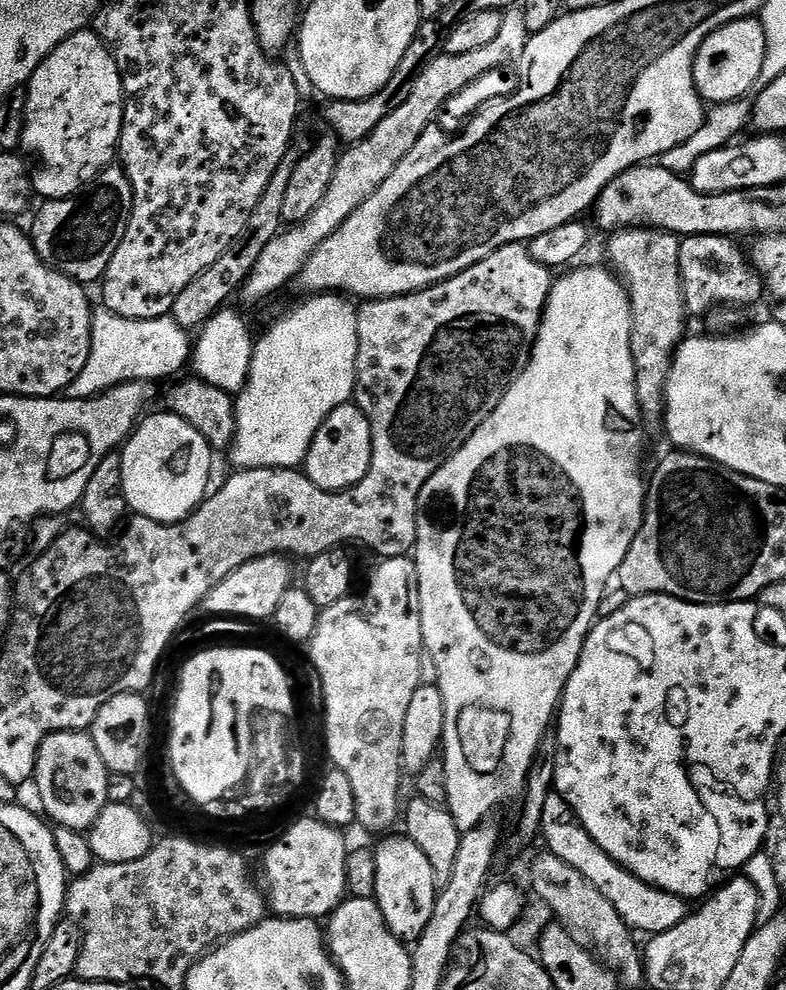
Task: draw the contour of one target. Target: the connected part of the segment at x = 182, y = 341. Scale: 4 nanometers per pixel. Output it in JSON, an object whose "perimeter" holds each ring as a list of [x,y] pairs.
{"perimeter":[[[100,310],[92,318],[90,356],[82,374],[70,382],[66,396],[70,400],[88,400],[92,396],[116,388],[120,384],[157,382],[176,376],[190,360],[190,336],[172,320],[171,315],[153,320],[131,320],[107,310]]]}

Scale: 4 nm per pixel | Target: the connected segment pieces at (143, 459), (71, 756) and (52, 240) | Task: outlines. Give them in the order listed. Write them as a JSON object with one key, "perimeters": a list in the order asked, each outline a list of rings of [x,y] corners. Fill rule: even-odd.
{"perimeters":[[[[160,410],[157,416],[145,415],[136,425],[119,453],[122,470],[122,490],[129,509],[136,516],[153,520],[156,524],[183,524],[209,495],[208,479],[212,476],[212,447],[182,418],[173,412]]],[[[56,732],[42,742],[36,754],[36,770],[34,785],[40,795],[40,804],[44,812],[62,828],[69,828],[74,832],[87,833],[92,824],[100,817],[102,810],[108,807],[108,781],[110,773],[104,767],[91,735],[84,732]]],[[[109,166],[79,195],[66,196],[63,200],[50,200],[41,205],[32,220],[32,228],[30,227],[33,250],[40,256],[41,263],[81,286],[89,286],[95,280],[96,283],[103,281],[104,271],[108,268],[110,258],[114,258],[114,250],[118,250],[118,242],[124,236],[128,216],[132,213],[132,188],[128,185],[123,169]]]]}

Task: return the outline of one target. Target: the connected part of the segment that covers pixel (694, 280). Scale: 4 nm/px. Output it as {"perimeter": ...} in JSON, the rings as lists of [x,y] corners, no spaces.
{"perimeter":[[[686,236],[680,240],[680,286],[684,295],[684,311],[689,317],[703,318],[709,311],[721,306],[731,306],[743,310],[747,304],[756,304],[766,289],[755,268],[749,266],[740,257],[738,249],[732,246],[733,241],[726,236]]]}

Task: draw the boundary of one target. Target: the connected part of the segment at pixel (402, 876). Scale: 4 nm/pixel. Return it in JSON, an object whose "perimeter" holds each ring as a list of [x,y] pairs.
{"perimeter":[[[386,836],[376,848],[374,858],[373,897],[382,910],[384,924],[397,940],[410,944],[421,936],[430,920],[436,901],[437,887],[432,876],[432,867],[422,850],[407,837]]]}

